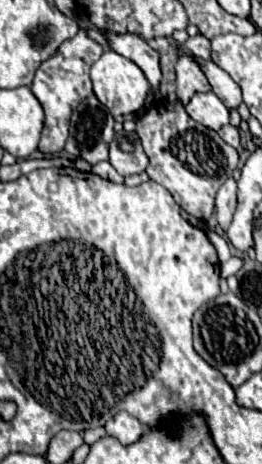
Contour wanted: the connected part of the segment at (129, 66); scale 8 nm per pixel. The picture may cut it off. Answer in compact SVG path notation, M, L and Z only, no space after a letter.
M113 50L103 52L103 56L91 66L91 82L93 82L93 92L99 98L101 104L105 104L109 108L109 112L113 116L125 116L125 114L133 114L137 110L143 108L143 102L147 98L149 92L149 80L145 78L145 74L141 72L141 68L131 62L129 58L119 56Z

